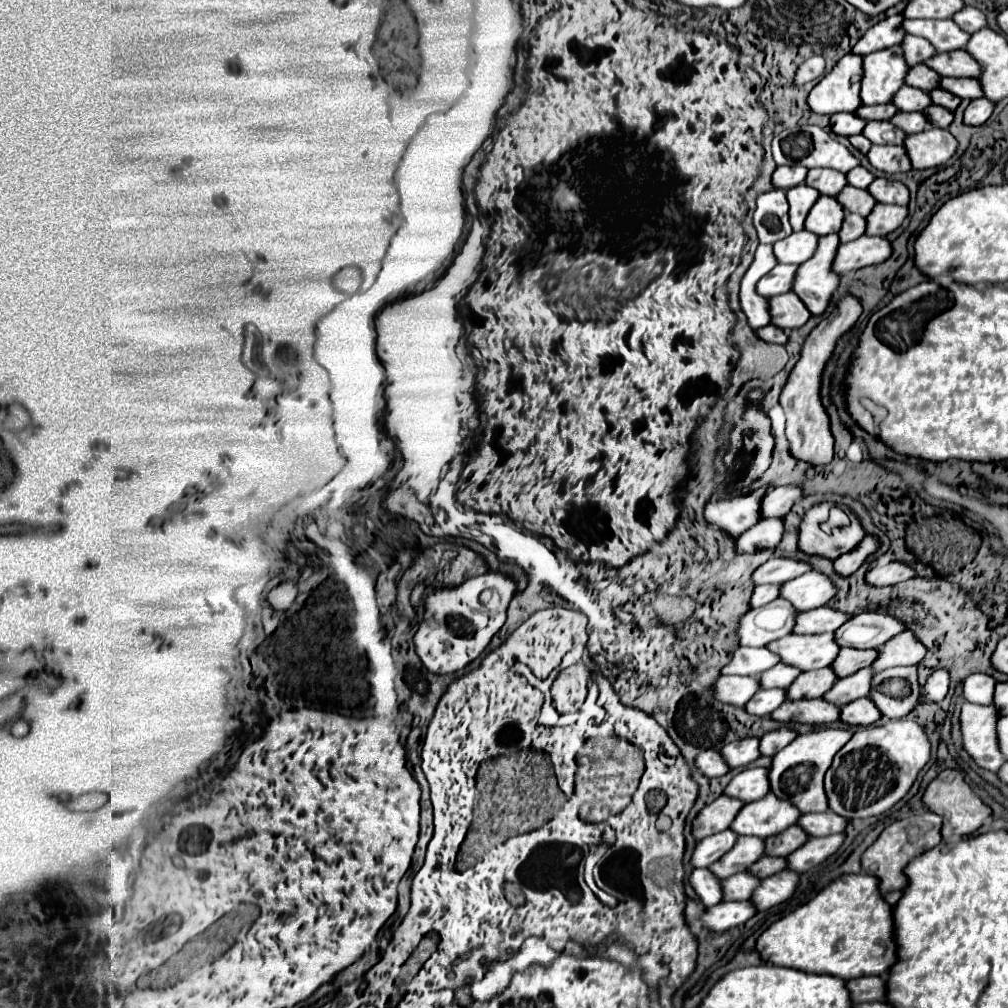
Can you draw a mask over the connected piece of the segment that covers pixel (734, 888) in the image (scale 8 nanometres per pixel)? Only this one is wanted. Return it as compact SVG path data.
M737 873L725 881L721 881L721 891L725 891L723 901L745 901L751 897L753 889L759 885L759 879L751 873Z

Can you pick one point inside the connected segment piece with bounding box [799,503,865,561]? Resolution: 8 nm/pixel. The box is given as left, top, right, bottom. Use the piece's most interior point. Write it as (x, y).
(813, 540)

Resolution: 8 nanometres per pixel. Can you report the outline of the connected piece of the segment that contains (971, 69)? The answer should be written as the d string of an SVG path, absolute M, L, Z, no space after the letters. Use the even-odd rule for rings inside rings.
M965 49L935 53L933 59L925 61L925 65L937 71L941 77L977 77L981 73L979 63Z

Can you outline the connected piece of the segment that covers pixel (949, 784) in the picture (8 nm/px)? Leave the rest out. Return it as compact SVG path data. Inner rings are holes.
M945 769L941 771L927 787L925 787L925 793L921 797L923 805L931 811L931 813L937 813L943 817L943 829L951 829L953 835L971 835L975 833L981 823L991 817L991 809L985 807L985 803L969 789L969 785L963 781L963 775L957 771L957 769Z

